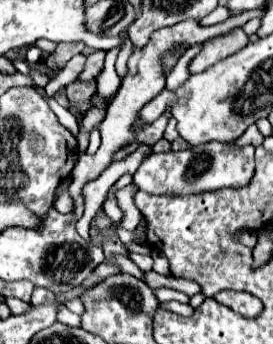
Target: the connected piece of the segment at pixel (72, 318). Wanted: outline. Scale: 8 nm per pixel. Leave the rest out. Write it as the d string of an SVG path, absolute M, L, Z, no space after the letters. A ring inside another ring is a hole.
M62 305L58 309L60 309L58 311L58 321L66 323L66 325L72 325L72 327L80 327L80 317L76 313L68 311L68 307L62 307Z

